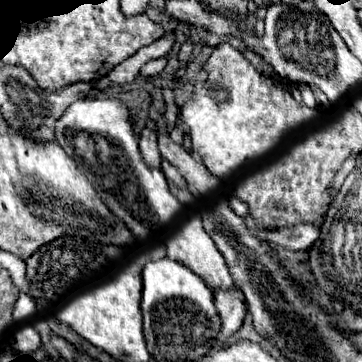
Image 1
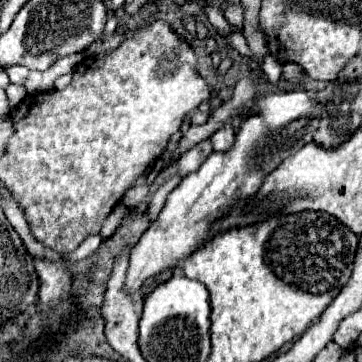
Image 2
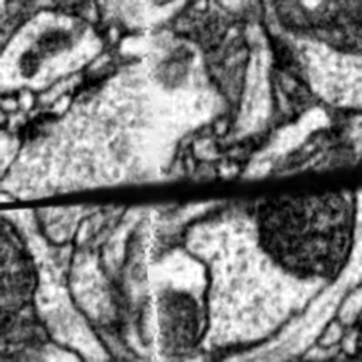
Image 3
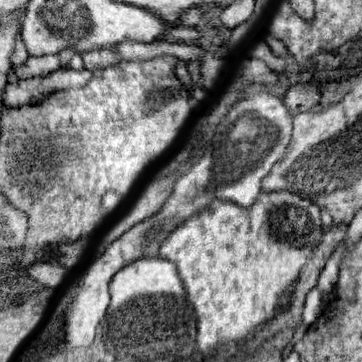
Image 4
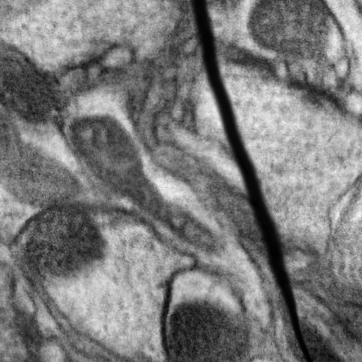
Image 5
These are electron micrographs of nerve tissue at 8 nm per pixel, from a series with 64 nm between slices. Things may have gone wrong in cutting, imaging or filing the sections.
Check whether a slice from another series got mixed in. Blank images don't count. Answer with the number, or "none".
none

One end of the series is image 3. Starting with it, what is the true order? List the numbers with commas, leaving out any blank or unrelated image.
3, 2, 1, 5, 4

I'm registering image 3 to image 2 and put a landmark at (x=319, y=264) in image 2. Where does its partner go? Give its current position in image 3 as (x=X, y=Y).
(x=316, y=231)

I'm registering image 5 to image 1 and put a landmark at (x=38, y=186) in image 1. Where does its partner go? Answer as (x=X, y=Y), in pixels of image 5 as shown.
(x=36, y=168)

